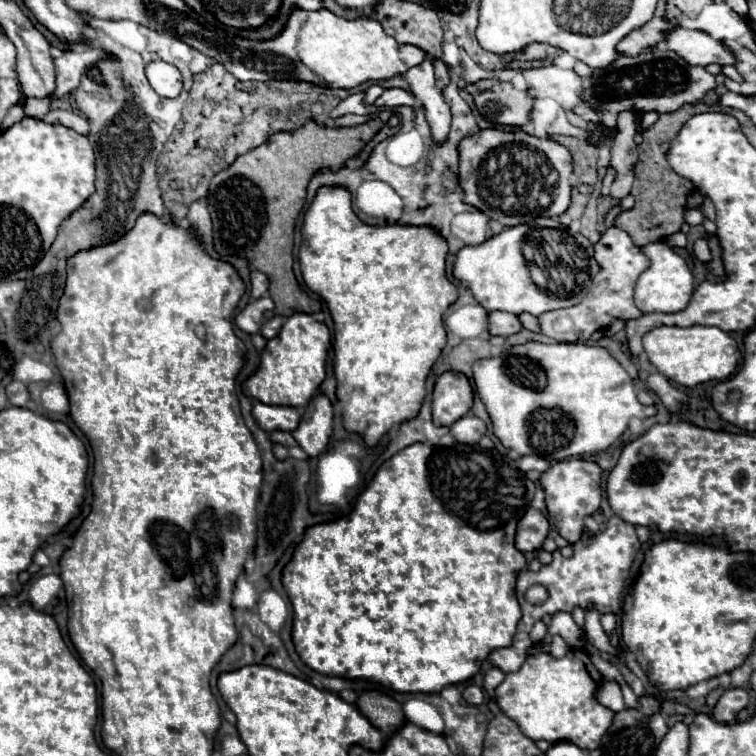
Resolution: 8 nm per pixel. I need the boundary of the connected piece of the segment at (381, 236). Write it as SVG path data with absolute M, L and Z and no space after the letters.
M322 186L322 190L318 190L318 194L314 196L314 202L310 204L310 208L304 214L302 246L300 246L302 278L312 292L320 294L326 300L332 320L334 320L334 374L338 380L338 390L336 390L338 398L344 402L344 408L342 408L344 428L348 432L362 434L362 438L368 446L378 444L382 434L388 432L392 428L392 424L400 424L408 418L414 418L426 396L426 390L424 390L426 376L428 376L430 368L434 366L436 358L440 356L442 348L446 346L446 330L444 330L442 314L458 298L456 286L446 278L446 254L448 254L446 240L442 238L442 234L438 234L438 230L430 230L430 226L410 226L410 224L370 226L370 224L364 224L350 206L350 190L342 190L342 186Z

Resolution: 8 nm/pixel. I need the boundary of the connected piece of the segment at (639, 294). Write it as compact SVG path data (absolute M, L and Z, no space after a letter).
M654 242L642 248L644 254L650 258L650 268L642 272L642 276L636 282L634 288L634 300L636 306L648 314L648 312L678 312L682 310L692 292L694 292L694 278L688 270L688 264L684 262L682 256L672 252L672 248L666 242Z

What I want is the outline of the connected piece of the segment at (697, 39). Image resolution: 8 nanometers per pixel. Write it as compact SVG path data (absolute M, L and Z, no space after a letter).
M674 28L666 36L666 42L668 42L668 48L674 50L680 58L684 58L690 66L708 66L708 64L734 66L736 62L734 54L726 44L710 38L702 30Z

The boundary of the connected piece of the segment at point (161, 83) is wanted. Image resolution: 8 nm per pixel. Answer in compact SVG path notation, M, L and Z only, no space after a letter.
M152 60L146 64L146 78L156 94L176 98L182 92L182 74L174 64L164 60Z

